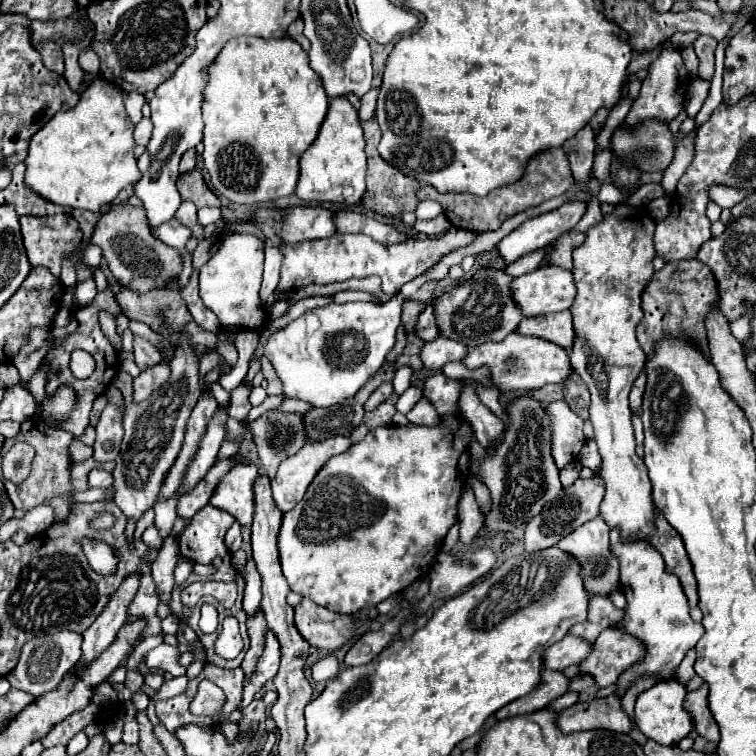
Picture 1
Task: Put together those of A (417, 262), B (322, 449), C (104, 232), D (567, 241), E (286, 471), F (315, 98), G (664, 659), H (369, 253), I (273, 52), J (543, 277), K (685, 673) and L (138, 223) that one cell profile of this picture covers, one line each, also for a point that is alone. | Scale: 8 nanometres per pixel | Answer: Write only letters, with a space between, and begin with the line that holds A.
A H
B E
C L
D
F I
G
J
K

